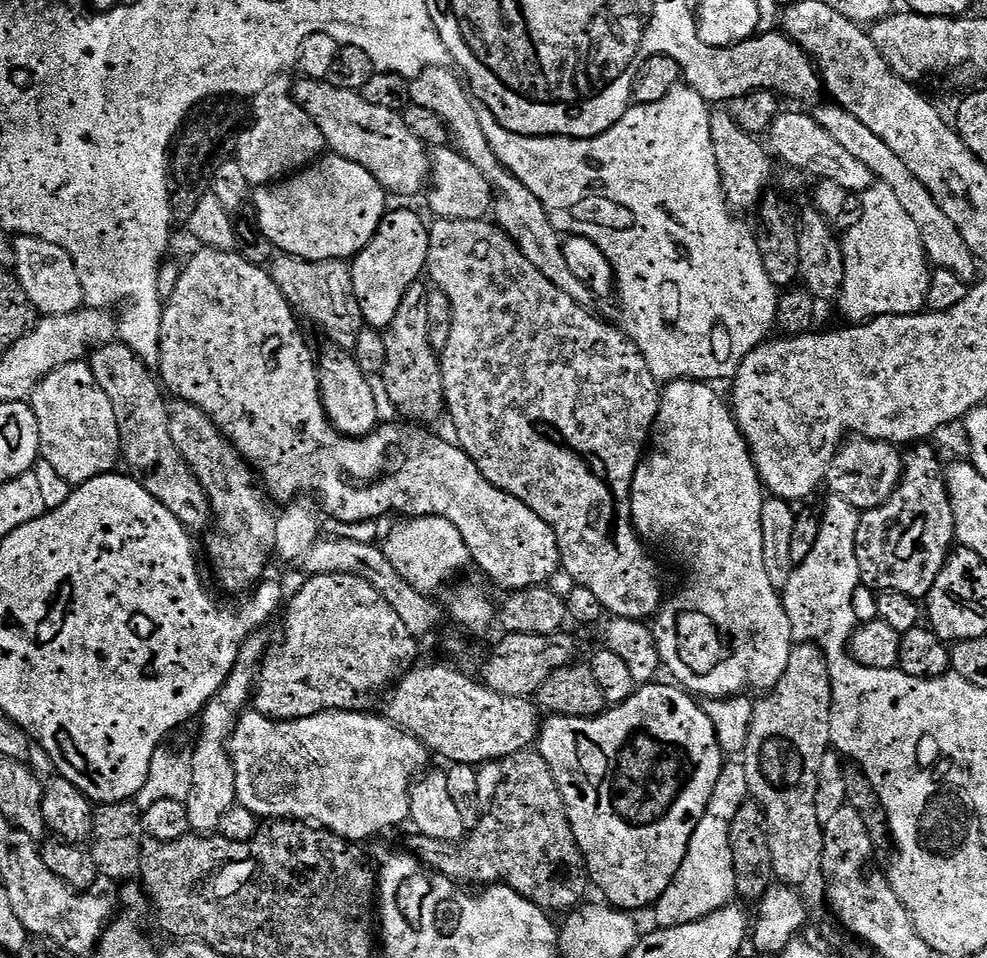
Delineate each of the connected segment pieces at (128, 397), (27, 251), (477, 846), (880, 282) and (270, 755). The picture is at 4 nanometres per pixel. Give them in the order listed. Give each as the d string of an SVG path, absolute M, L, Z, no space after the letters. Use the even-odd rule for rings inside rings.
M123 342L96 349L91 353L90 363L94 378L104 385L110 402L116 407L122 456L126 464L128 460L130 467L137 468L132 470L139 473L148 489L187 529L207 529L207 524L213 519L209 489L202 486L200 479L192 473L192 467L186 462L186 458L182 458L182 450L178 450L178 446L174 444L170 430L170 404L164 401L165 389L154 375L153 369Z
M17 235L13 239L14 275L19 280L22 290L30 298L33 309L40 316L74 314L85 307L86 301L82 290L82 278L78 278L78 266L72 261L72 255L54 242L46 242L40 237Z
M525 750L510 754L501 768L502 784L493 804L475 828L452 847L456 881L464 886L496 884L512 888L545 910L575 909L590 889L590 877L552 767L539 750Z
M885 184L866 189L859 193L858 209L866 215L865 221L854 226L852 236L842 240L844 245L844 281L840 287L838 305L852 322L867 322L878 316L915 316L928 302L928 287L932 282L930 261L922 244L922 234L914 224L914 218L906 212L898 194Z
M255 710L245 711L236 731L239 805L258 818L303 820L357 842L368 842L371 836L407 821L411 788L424 764L425 745L387 715L371 716L368 712L371 711L319 712L310 718L273 720Z

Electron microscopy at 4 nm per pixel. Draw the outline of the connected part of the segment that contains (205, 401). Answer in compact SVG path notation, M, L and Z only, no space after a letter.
M205 246L199 250L201 252L188 265L185 263L181 267L178 286L174 286L174 294L167 297L164 304L162 338L160 339L162 354L160 355L158 376L165 389L171 390L173 388L180 395L179 399L181 401L198 406L220 427L221 432L232 441L232 445L240 451L245 461L251 464L258 473L263 487L273 501L291 502L303 497L305 494L311 494L331 519L333 516L334 519L341 520L345 526L360 524L364 520L378 521L381 517L391 517L392 512L404 512L400 514L408 518L413 516L445 516L458 526L464 541L472 551L475 563L477 565L480 563L498 583L505 584L508 590L547 585L551 581L548 579L556 571L558 573L561 571L560 551L555 539L548 538L545 544L528 544L528 540L536 540L543 532L547 533L549 531L548 524L542 522L542 518L538 518L538 514L534 514L534 510L527 508L521 500L491 484L478 470L478 466L474 466L474 462L470 457L459 446L444 439L443 435L436 433L435 436L432 430L424 426L417 426L412 422L400 422L404 424L387 424L387 422L384 422L377 427L376 431L359 438L346 436L340 432L329 419L328 411L324 409L324 399L320 397L320 369L317 353L315 351L312 353L307 338L300 333L301 321L298 319L292 305L282 294L282 290L274 282L271 271L267 267L259 268L258 265L251 264L246 257L239 256L239 251L236 250L224 252L221 249Z

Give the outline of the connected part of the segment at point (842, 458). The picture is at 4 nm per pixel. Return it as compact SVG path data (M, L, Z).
M852 438L840 445L836 456L830 462L826 481L831 495L840 496L858 510L882 506L894 494L894 490L904 477L904 458L897 445L885 440Z

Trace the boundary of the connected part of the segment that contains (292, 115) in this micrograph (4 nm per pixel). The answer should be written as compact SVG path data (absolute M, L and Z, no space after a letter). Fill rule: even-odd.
M288 74L275 76L250 100L250 123L244 129L234 159L242 166L251 186L271 186L321 159L326 145L322 130L302 110L294 95L294 80Z

